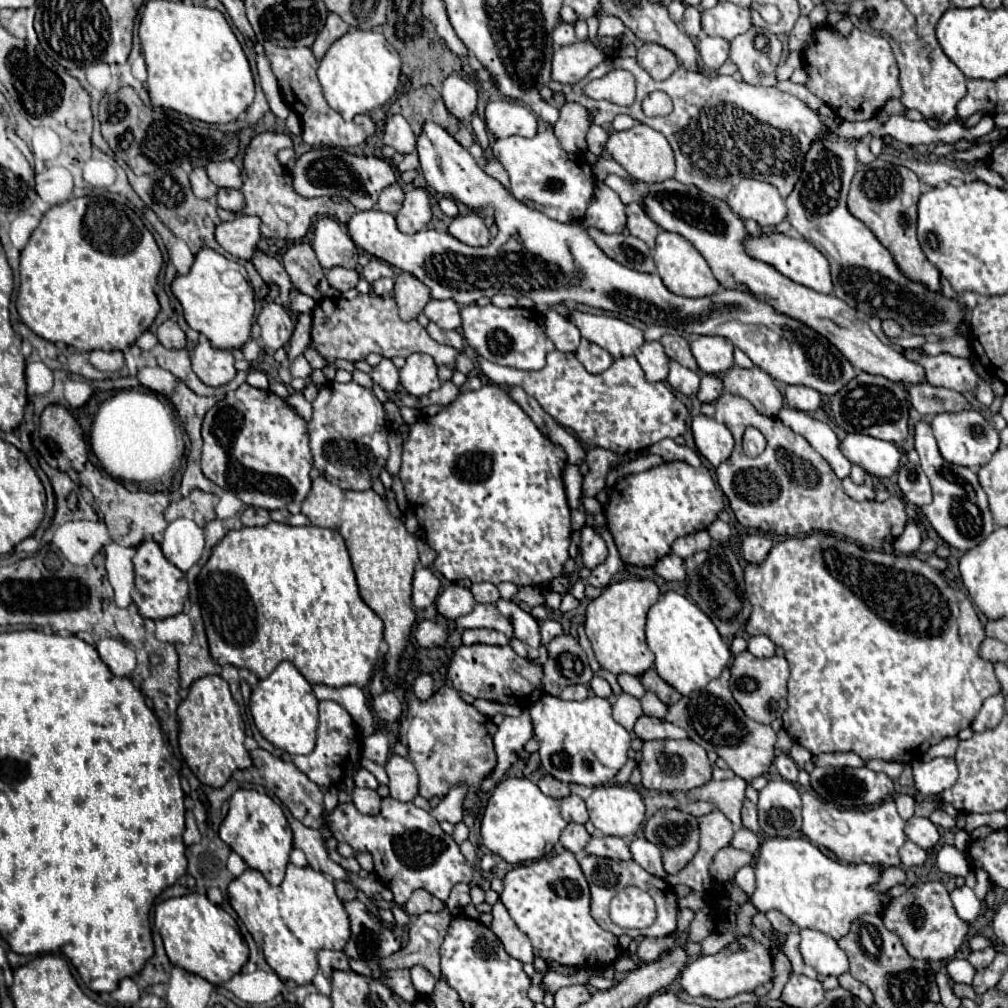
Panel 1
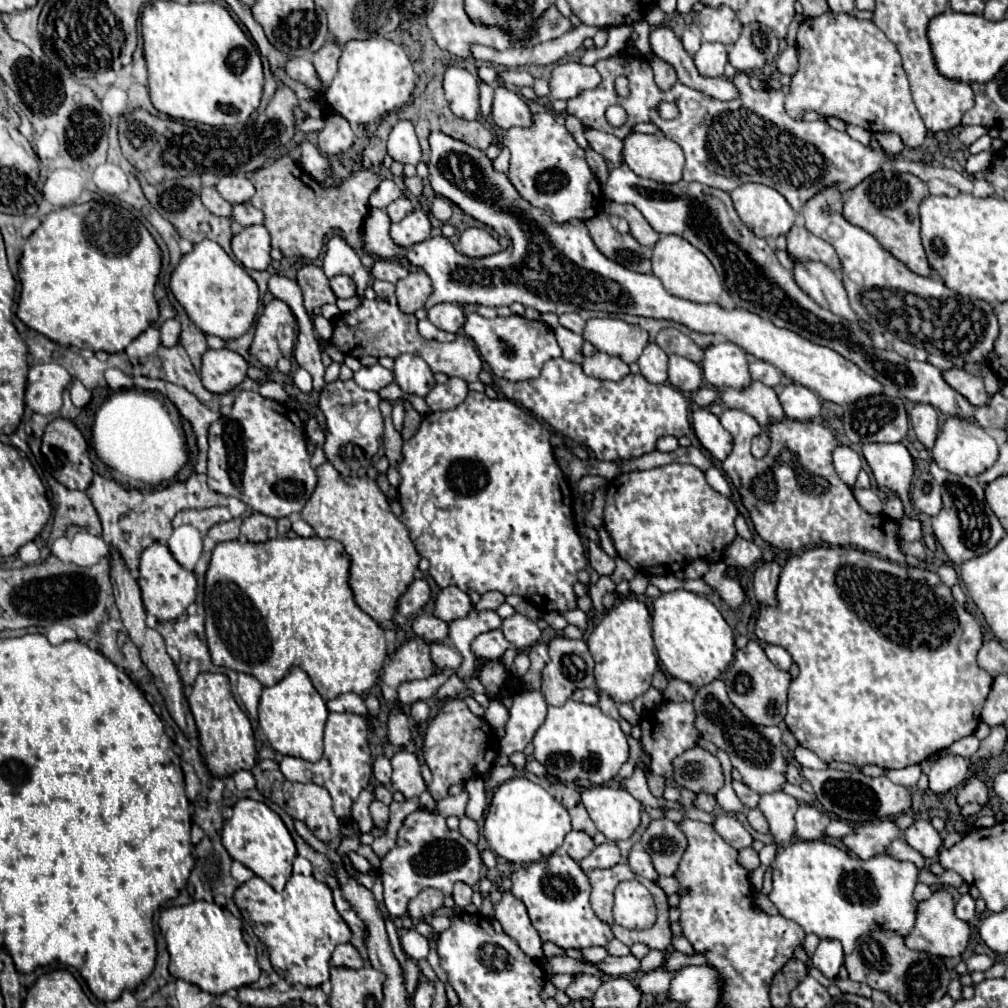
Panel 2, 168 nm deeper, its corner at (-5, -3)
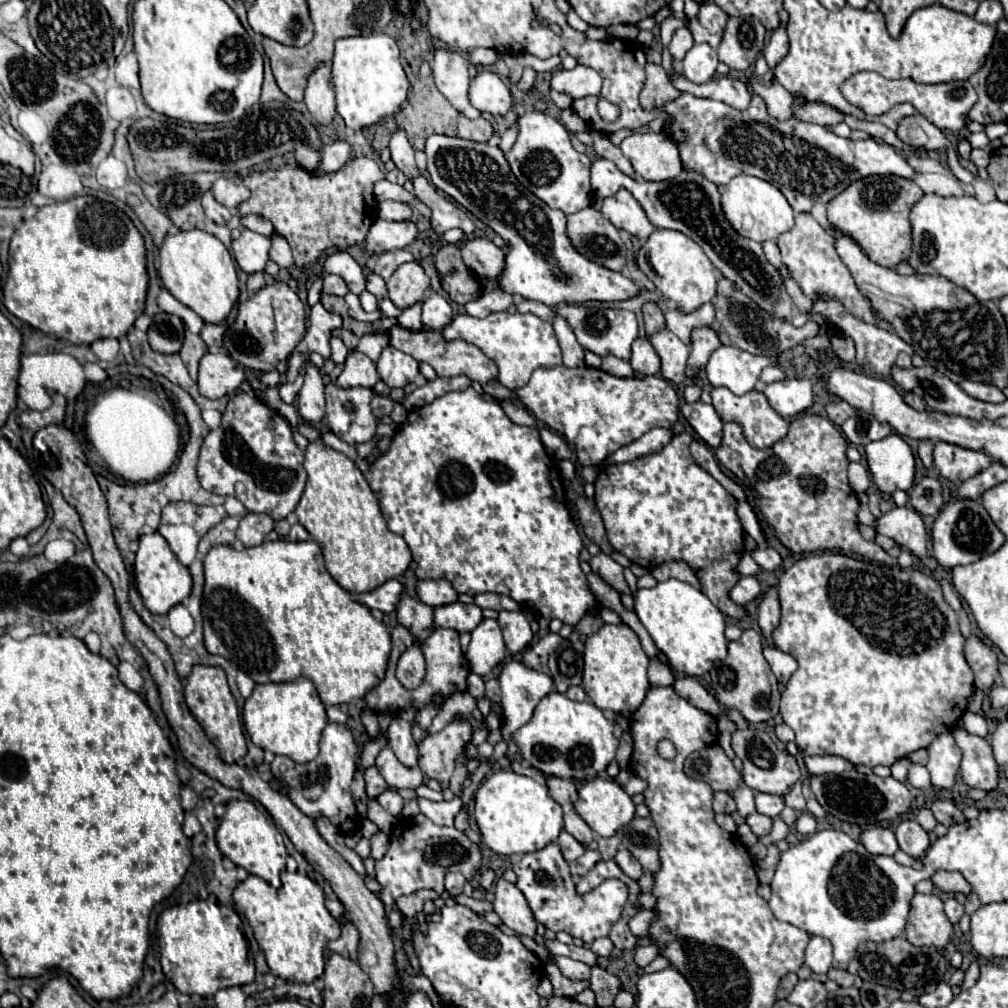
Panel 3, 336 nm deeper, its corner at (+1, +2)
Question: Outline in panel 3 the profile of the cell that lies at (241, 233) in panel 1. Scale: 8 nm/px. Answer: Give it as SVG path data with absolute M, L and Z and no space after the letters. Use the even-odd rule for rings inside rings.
M244 229L240 239L232 241L232 251L236 257L238 267L244 273L256 273L264 271L268 263L268 251L270 251L270 237L258 235L250 229Z

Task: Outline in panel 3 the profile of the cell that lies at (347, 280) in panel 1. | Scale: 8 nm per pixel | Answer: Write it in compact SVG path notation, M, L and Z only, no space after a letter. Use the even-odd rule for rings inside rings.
M326 275L326 277L324 277L324 291L326 291L328 295L344 297L344 295L348 293L348 287L346 287L346 283L344 283L342 277L338 277L338 275Z

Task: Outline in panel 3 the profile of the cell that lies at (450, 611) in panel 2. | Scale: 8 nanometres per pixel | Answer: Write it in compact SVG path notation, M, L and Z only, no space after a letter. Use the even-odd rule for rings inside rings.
M446 579L418 581L416 583L416 593L418 593L418 599L422 603L430 605L430 607L448 605L448 603L454 603L458 599L458 593L454 591L450 581L446 581Z

